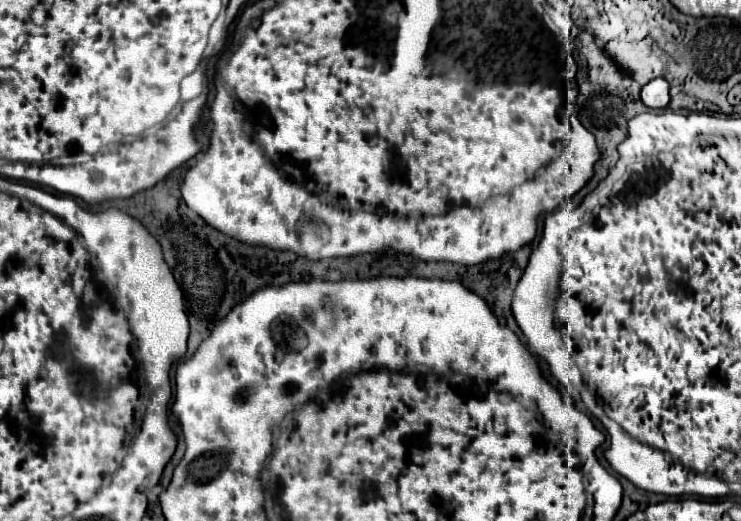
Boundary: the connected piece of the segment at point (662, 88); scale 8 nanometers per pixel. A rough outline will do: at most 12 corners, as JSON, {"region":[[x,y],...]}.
{"region":[[650,80],[640,90],[642,104],[662,110],[670,102],[668,82]]}

